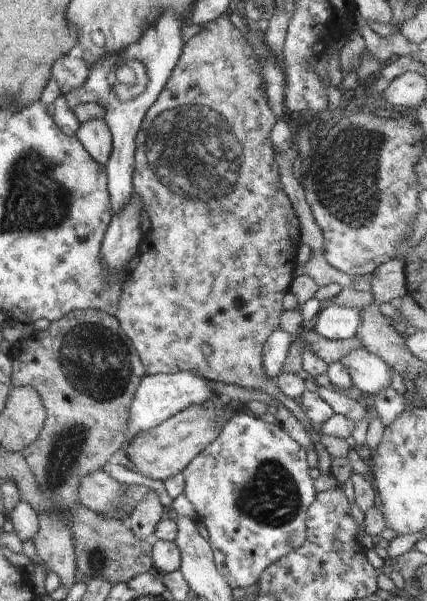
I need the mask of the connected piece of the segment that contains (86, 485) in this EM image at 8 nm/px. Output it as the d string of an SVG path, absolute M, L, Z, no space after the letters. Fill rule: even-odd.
M105 469L95 470L81 478L81 484L77 490L78 502L104 517L113 510L113 504L117 498L127 490L127 484L118 482L107 474Z

